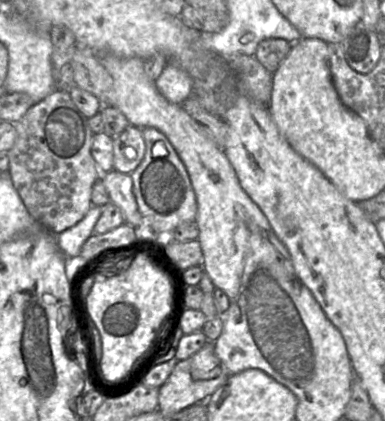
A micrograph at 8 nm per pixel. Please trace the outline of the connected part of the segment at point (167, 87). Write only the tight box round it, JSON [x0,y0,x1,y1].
[155,63,193,104]

